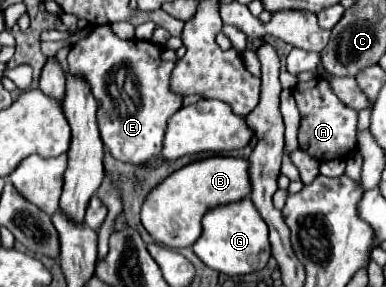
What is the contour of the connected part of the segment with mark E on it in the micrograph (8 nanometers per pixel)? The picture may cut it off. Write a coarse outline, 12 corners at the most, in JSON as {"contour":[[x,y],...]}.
{"contour":[[96,25],[68,73],[98,101],[118,161],[162,151],[182,105],[160,47]]}

